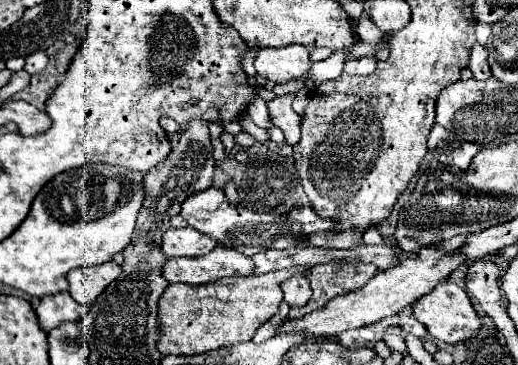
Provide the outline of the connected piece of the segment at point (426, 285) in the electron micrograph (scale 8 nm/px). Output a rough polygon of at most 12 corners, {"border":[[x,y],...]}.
{"border":[[420,249],[358,291],[280,325],[338,335],[398,315],[466,259]]}

